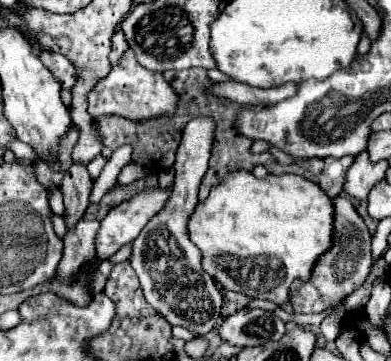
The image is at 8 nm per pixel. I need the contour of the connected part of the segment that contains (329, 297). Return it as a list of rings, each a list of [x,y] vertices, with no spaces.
[[[336,197],[334,205],[336,205],[334,247],[322,257],[322,261],[318,261],[318,267],[314,269],[314,275],[308,279],[308,283],[294,283],[290,303],[296,313],[322,313],[334,307],[340,299],[358,289],[370,273],[372,255],[370,255],[368,227],[364,225],[362,217],[356,213],[356,209],[348,199]]]

